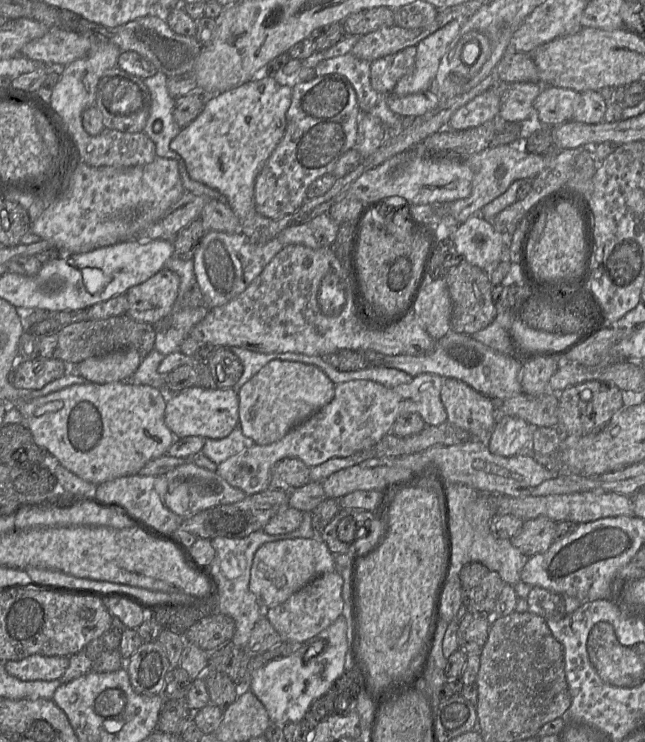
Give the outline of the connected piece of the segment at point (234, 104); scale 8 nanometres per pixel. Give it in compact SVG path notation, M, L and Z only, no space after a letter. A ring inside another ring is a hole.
M260 74L256 78L238 86L236 88L227 90L222 93L215 95L206 96L206 102L202 112L185 128L182 128L178 135L171 141L170 148L172 151L176 152L183 160L188 175L191 179L198 181L202 184L209 186L217 191L219 191L223 196L225 196L227 204L233 210L235 215L239 218L242 226L243 232L256 230L257 227L263 222L264 219L260 216L255 207L254 203L254 184L257 175L261 171L262 167L265 165L271 154L276 149L277 145L282 140L285 130L286 130L286 114L290 107L292 100L292 88L287 85L281 85L274 80L271 76L265 76Z

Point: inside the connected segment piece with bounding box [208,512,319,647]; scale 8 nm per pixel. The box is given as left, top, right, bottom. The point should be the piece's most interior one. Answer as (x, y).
(231, 567)

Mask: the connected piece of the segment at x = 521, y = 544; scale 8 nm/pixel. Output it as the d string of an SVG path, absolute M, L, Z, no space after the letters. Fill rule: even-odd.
M547 517L525 520L520 531L510 541L514 547L528 557L545 553L556 541L556 526L557 523Z

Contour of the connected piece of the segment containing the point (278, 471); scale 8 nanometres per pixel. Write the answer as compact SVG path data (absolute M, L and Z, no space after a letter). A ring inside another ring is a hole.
M285 458L271 470L269 488L292 491L311 482L310 468L296 458Z

